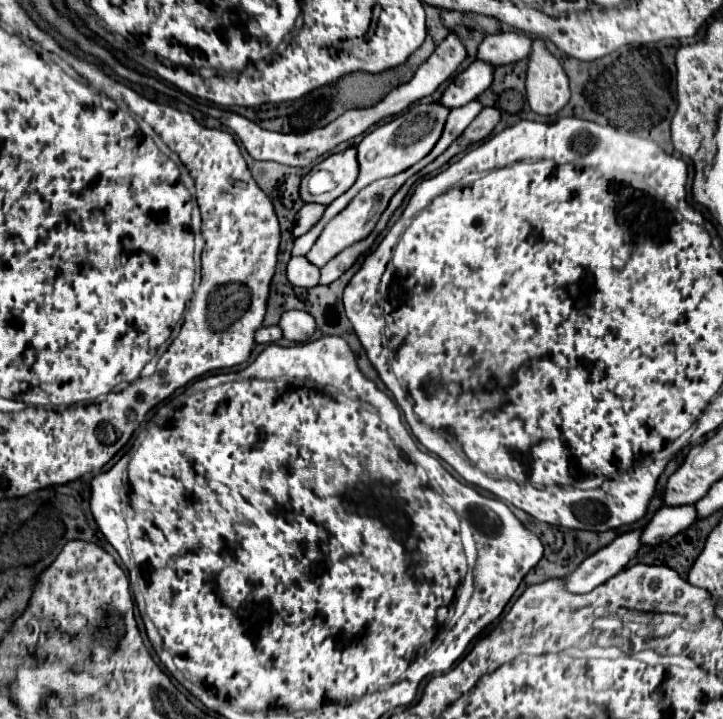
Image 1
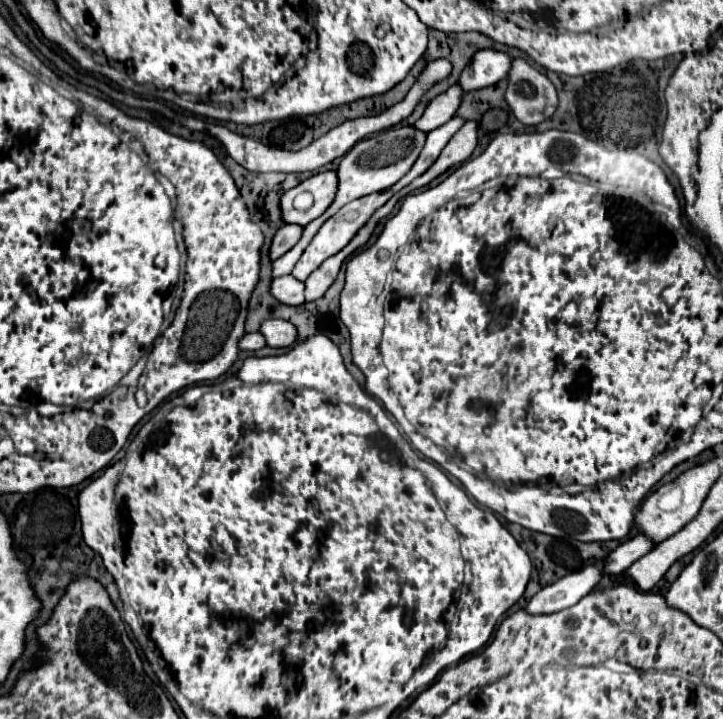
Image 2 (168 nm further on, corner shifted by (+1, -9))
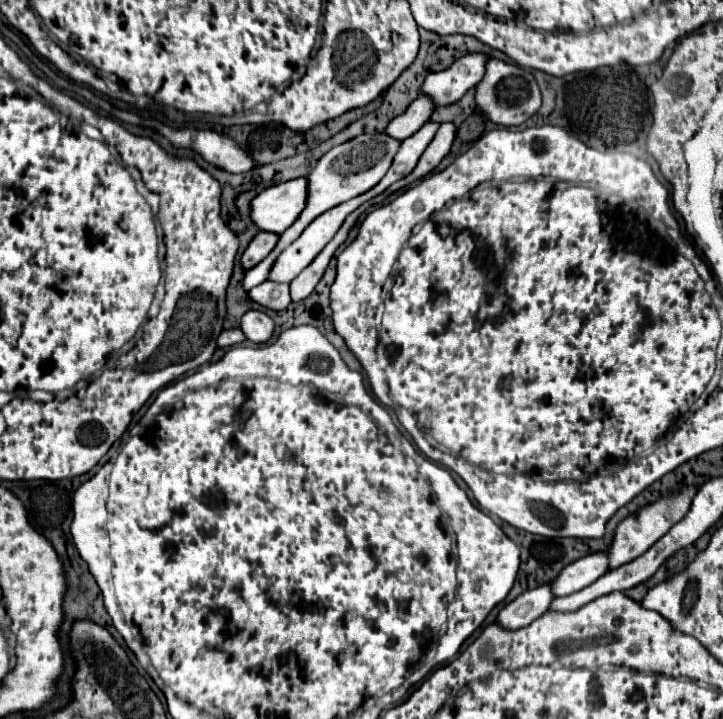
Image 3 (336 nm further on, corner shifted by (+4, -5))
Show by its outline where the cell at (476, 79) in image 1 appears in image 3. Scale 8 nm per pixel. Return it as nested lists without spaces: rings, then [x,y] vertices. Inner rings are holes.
[[[418,97],[418,99],[414,99],[414,101],[408,105],[408,109],[406,109],[400,117],[394,117],[394,119],[386,125],[384,133],[386,133],[388,137],[396,139],[396,141],[404,141],[406,137],[414,135],[414,133],[428,121],[428,117],[430,117],[432,111],[434,111],[432,101],[426,101],[426,99],[428,99],[428,97]]]

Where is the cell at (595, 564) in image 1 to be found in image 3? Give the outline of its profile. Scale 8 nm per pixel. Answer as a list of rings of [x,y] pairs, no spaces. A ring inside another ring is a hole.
[[[540,585],[532,591],[524,591],[498,613],[496,625],[508,631],[522,629],[540,615],[544,615],[550,603],[552,603],[552,593],[548,591],[548,585]]]

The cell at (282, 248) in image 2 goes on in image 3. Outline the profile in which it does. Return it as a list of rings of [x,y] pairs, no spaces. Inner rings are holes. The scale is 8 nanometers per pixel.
[[[256,233],[256,237],[250,241],[250,245],[246,247],[246,251],[240,257],[240,267],[246,271],[246,269],[252,269],[254,265],[258,265],[276,245],[276,239],[278,239],[276,233]]]

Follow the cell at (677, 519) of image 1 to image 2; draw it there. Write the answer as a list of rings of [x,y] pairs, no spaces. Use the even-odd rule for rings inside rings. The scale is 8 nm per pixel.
[[[643,533],[635,535],[633,539],[621,543],[613,553],[607,555],[607,559],[603,561],[605,575],[613,575],[613,573],[621,573],[621,571],[629,569],[637,559],[651,553],[653,549],[655,549],[655,543],[651,537],[647,537]]]

